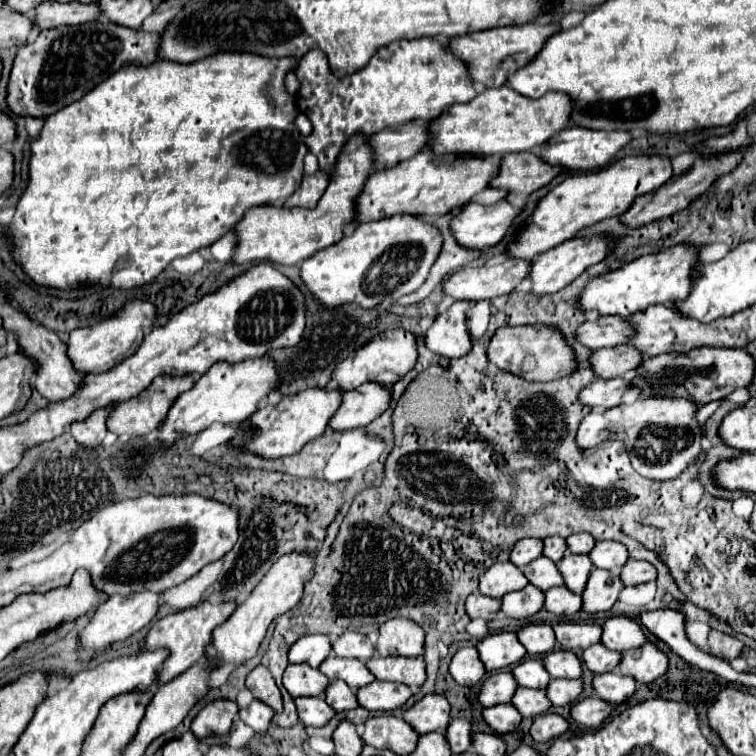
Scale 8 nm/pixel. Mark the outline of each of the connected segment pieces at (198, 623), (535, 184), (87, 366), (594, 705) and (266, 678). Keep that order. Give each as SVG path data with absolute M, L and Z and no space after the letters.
M199 603L187 611L179 611L179 613L171 613L167 617L161 617L151 627L151 631L147 633L145 643L143 643L143 649L161 649L163 647L169 651L165 665L161 665L161 669L157 669L157 685L155 687L169 683L171 679L175 679L177 675L187 671L193 663L197 663L203 657L203 653L207 651L207 645L211 641L211 631L217 625L221 625L223 621L227 621L229 615L233 613L233 609L235 609L235 603L219 603L219 605Z
M509 153L501 157L499 173L489 181L489 187L505 189L511 195L531 195L559 173L559 167L543 163L535 153Z
M133 301L125 305L117 315L111 319L105 319L93 327L85 329L75 329L69 335L67 341L67 357L71 359L73 367L81 373L103 373L121 363L125 357L133 355L141 341L143 341L143 331L147 327L153 327L155 323L155 307L149 301Z
M593 695L593 697L577 701L571 707L571 719L589 729L597 729L611 715L611 711L613 711L611 705L607 705L605 701L601 701L599 697Z
M257 665L249 675L247 675L247 689L253 693L255 699L267 703L271 709L275 709L277 713L283 711L283 701L281 701L281 693L275 685L275 679L271 677L269 669L263 665Z

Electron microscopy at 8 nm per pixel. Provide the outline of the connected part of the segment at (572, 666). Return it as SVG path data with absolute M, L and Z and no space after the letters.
M551 651L543 659L551 679L579 679L581 659L573 651Z

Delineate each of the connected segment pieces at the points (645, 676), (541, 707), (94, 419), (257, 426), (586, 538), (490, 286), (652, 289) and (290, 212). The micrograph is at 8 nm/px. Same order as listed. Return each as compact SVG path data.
M645 643L643 647L629 649L623 653L619 671L621 675L633 677L637 683L651 683L667 671L667 657L657 649L655 643Z
M517 687L511 703L519 709L523 717L537 717L551 707L549 699L545 697L545 691L535 691L527 687Z
M107 407L107 409L93 411L91 417L87 417L87 421L79 421L79 423L71 425L71 435L83 449L97 449L103 443L103 439L107 435L105 419L107 419L109 411L113 411L113 409Z
M307 389L297 395L283 397L277 405L267 405L259 411L255 411L249 419L241 423L237 433L231 437L229 445L237 451L245 451L263 459L279 459L287 455L299 453L313 437L319 437L327 425L333 413L341 405L341 393L337 389L325 391L325 389Z
M575 533L565 541L567 541L567 549L571 553L577 553L577 555L579 553L589 553L593 549L593 545L595 545L595 539L589 533Z
M501 261L481 267L463 267L443 283L443 295L457 301L481 301L507 295L529 273L531 261Z
M677 245L661 253L643 255L615 271L593 277L583 287L575 307L583 313L597 311L599 315L617 315L625 319L637 311L645 311L649 305L671 305L689 295L691 269L697 265L697 259L699 251L691 249L691 245Z
M357 135L345 145L345 151L341 153L337 167L331 173L329 187L315 207L287 209L287 207L263 205L257 209L249 209L249 213L245 213L245 217L235 225L237 247L231 257L231 263L295 265L305 261L313 253L341 241L343 229L355 217L357 193L361 193L371 171L373 171L373 153L369 153L369 145L365 145L365 137Z

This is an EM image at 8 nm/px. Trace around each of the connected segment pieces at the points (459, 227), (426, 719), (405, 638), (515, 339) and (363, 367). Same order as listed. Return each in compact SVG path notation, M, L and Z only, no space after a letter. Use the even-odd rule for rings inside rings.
M499 201L493 205L467 203L451 219L449 227L457 245L485 251L503 239L519 211L521 211L519 207L507 201Z
M425 695L419 699L411 709L403 713L403 719L419 733L431 733L431 731L445 731L451 717L449 717L449 703L443 695Z
M389 619L379 627L379 639L375 649L381 657L417 657L423 655L423 645L425 631L417 623L409 619Z
M523 325L523 327L499 327L487 347L487 359L495 363L501 371L509 371L521 375L529 381L553 381L557 377L565 377L575 371L575 355L571 347L565 343L563 335L557 329L549 329L545 325ZM527 355L533 355L537 367L533 371L523 373L521 365Z
M387 329L385 333L373 337L367 345L357 349L353 355L349 355L345 361L341 361L333 371L333 381L337 383L339 391L351 391L363 385L365 381L373 381L385 387L391 387L397 383L407 371L413 369L417 361L417 349L415 349L415 337L403 329Z

